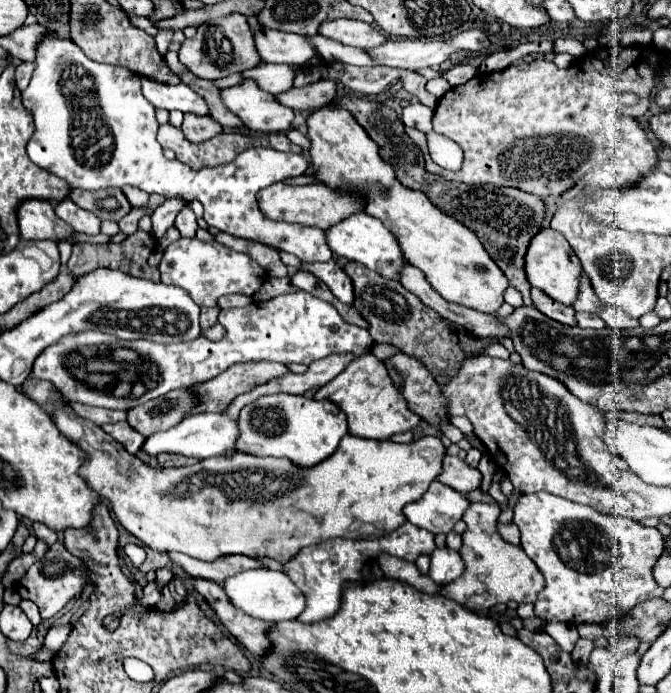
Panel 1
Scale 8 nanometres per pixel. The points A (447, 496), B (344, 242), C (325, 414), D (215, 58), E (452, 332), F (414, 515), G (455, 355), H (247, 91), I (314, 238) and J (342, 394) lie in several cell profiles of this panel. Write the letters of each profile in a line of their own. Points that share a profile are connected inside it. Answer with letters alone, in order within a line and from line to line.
A F
B
C
D
E G
H
I
J

